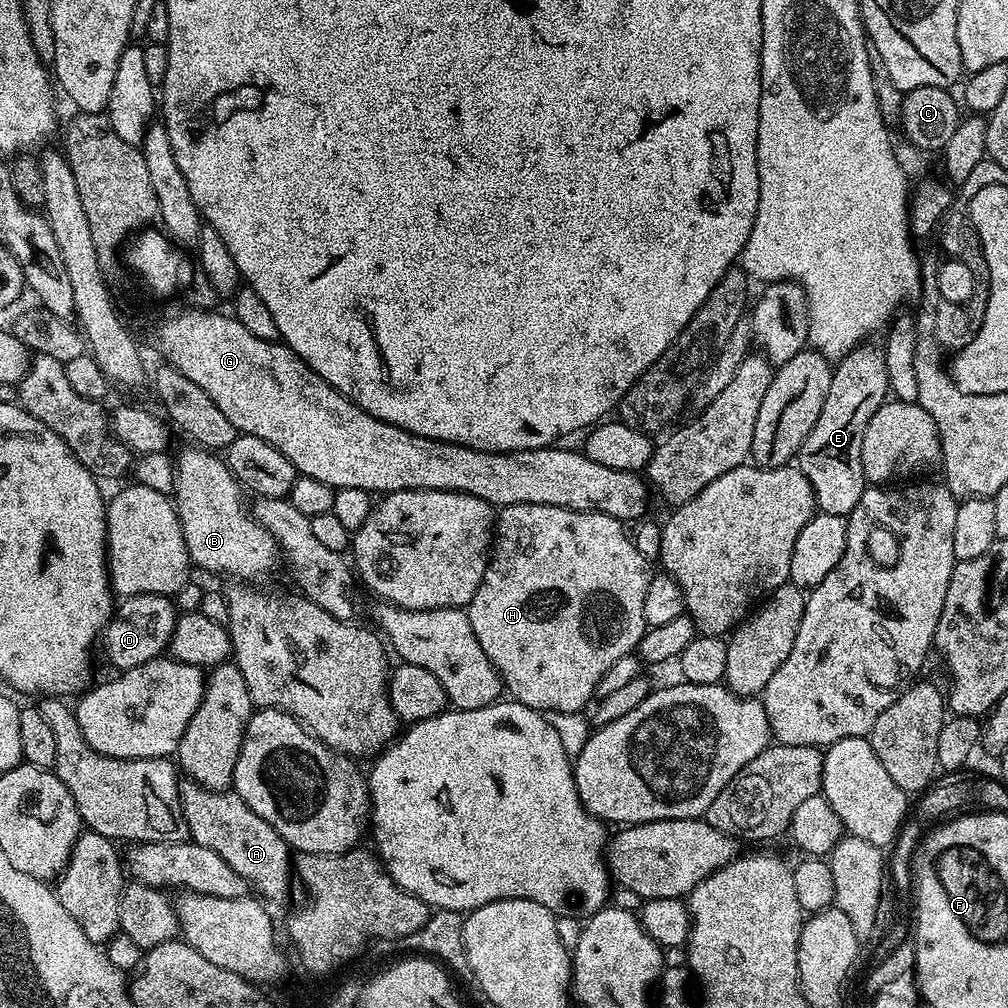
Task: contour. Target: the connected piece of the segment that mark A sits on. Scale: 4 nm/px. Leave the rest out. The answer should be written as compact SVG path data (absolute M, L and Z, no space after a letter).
M184 778L180 781L180 801L191 843L214 850L218 858L224 859L238 874L242 874L249 889L257 897L265 901L280 900L287 894L292 880L294 884L294 868L290 856L288 860L288 843L281 838L278 830L274 830L274 826L270 826L270 822L258 818L258 814L246 806L242 797L232 790L211 792L201 784Z

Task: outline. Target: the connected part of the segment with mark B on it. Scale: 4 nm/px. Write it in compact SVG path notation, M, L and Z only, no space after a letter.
M187 446L175 453L176 490L174 503L182 526L188 558L193 565L208 572L221 572L240 582L256 582L259 576L276 568L281 559L276 539L256 523L249 505L244 505L245 493L236 475L220 460L215 451L199 446Z

